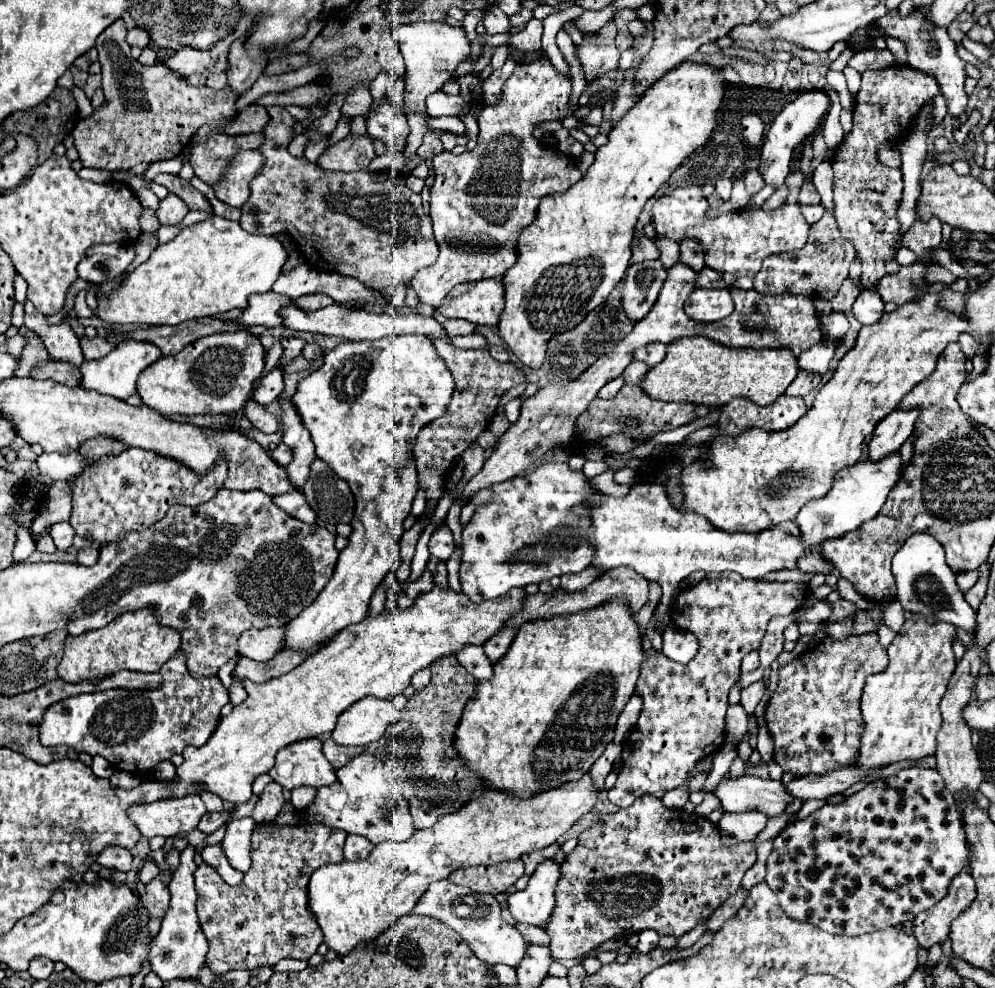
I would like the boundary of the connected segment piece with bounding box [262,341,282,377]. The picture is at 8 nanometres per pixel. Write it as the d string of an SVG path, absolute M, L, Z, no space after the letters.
M276 341L276 343L268 349L268 353L266 353L266 365L264 365L264 373L262 373L262 377L264 377L266 373L270 373L270 371L278 365L280 355L282 355L282 345L280 345L280 341Z

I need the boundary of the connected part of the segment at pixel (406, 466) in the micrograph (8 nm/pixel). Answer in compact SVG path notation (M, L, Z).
M400 335L384 337L378 341L342 343L324 357L324 365L304 377L292 403L302 419L302 425L310 431L316 445L316 457L326 461L338 477L342 477L354 493L354 521L348 545L340 551L334 575L316 597L294 621L286 625L286 647L294 651L308 651L324 637L334 637L338 631L352 623L360 623L366 617L370 597L382 583L388 571L400 563L398 541L404 533L404 519L410 515L414 495L418 491L418 473L414 469L412 445L418 431L440 417L450 403L454 381L446 369L442 357L436 353L432 341L422 335Z

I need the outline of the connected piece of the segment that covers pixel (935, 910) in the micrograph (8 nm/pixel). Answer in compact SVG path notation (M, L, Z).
M964 867L952 879L946 897L938 901L938 905L934 905L930 911L920 913L914 919L914 937L918 939L918 945L924 949L930 949L936 943L942 945L950 933L950 923L968 909L974 897L974 879L970 875L970 869Z

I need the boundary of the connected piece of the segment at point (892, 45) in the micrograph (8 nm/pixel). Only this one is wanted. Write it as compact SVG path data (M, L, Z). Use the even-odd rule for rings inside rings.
M886 37L886 43L888 43L888 49L894 55L894 63L896 65L906 63L906 47L904 47L904 43L898 41L898 39L892 39L892 37Z

